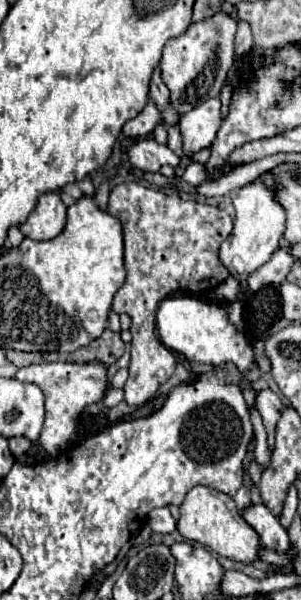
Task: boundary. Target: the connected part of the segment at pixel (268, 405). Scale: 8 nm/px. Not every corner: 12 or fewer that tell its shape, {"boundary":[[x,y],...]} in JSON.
{"boundary":[[271,390],[259,392],[255,406],[275,445],[277,422],[285,406]]}

